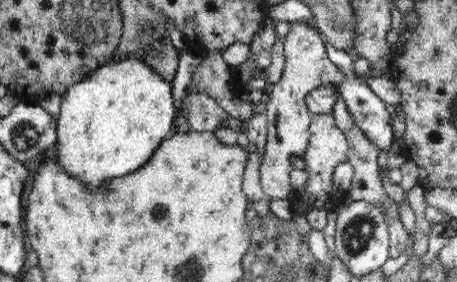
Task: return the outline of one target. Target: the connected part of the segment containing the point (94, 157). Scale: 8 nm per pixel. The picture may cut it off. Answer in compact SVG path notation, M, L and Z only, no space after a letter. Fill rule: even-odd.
M130 56L127 60L113 58L110 65L87 75L85 80L70 86L63 95L61 111L56 120L59 166L63 173L75 181L85 182L91 192L99 190L103 180L119 180L145 166L159 144L173 134L172 128L176 126L177 111L172 85L163 81L163 77L156 76L143 61Z

